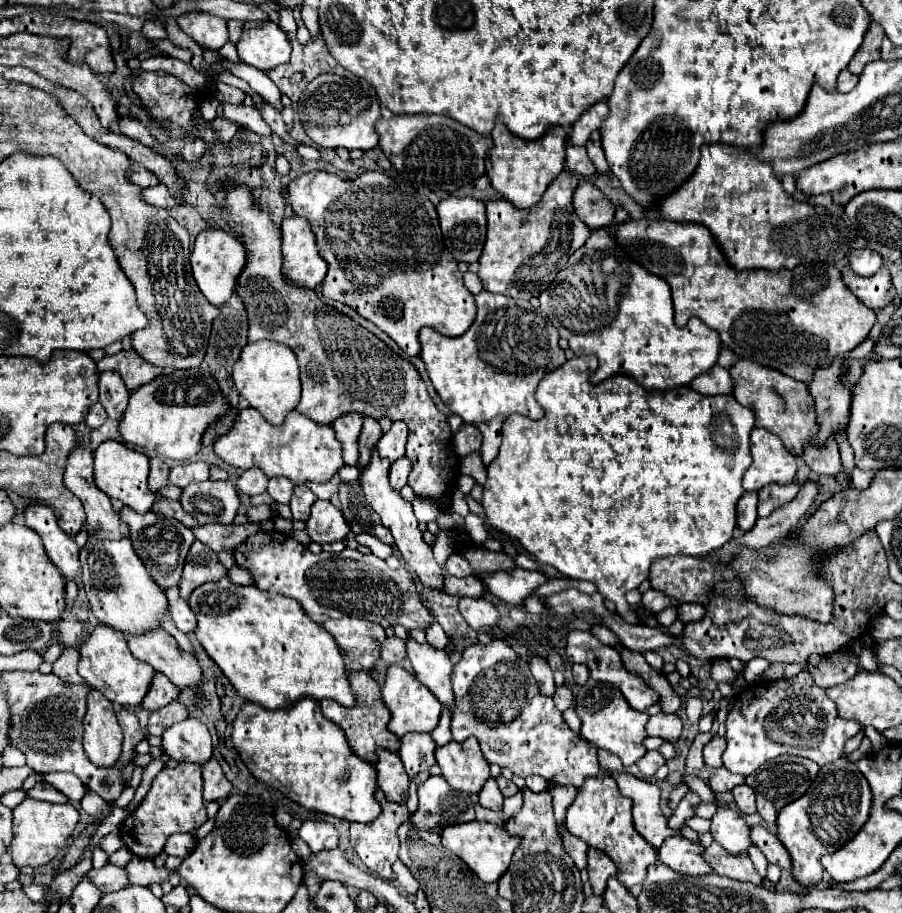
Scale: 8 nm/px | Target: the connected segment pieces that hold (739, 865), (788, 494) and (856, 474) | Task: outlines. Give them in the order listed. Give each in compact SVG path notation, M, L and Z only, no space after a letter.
M712 842L706 848L704 858L720 876L728 876L728 878L742 880L742 882L752 882L756 886L762 884L762 876L756 872L748 854L746 856L730 856L730 852L726 852L720 844Z
M796 482L770 484L770 488L762 488L762 492L758 492L758 496L760 496L760 500L758 500L758 516L772 514L776 508L790 502L798 494L798 490L800 490L800 484L796 484Z
M854 468L854 472L852 472L852 486L866 488L866 484L870 484L872 478L874 478L874 472L864 472L860 468Z

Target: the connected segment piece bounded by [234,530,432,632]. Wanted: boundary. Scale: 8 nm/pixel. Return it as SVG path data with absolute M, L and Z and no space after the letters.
M270 530L248 536L234 552L236 564L250 570L260 590L290 596L302 604L306 614L322 624L326 618L354 616L364 618L384 628L402 624L408 632L414 628L428 628L432 624L430 612L420 604L414 576L406 568L392 570L374 554L360 554L344 548L342 552L312 554L292 536Z

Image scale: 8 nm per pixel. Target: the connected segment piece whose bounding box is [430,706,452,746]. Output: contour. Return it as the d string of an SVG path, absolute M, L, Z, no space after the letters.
M448 706L442 708L440 722L438 722L438 726L430 732L430 736L432 736L432 740L436 742L436 746L444 746L444 744L448 744L448 742L452 740L452 736L450 736L450 708L448 708Z

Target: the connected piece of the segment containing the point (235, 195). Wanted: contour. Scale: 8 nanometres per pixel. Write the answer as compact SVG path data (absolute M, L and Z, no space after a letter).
M228 184L224 188L224 206L222 206L222 220L232 228L234 236L244 244L246 248L246 264L238 276L236 292L244 302L246 314L248 314L248 340L272 340L286 344L294 350L298 362L300 362L300 380L302 380L302 400L298 402L296 410L310 420L318 424L330 426L338 416L344 416L346 412L358 412L362 418L374 416L374 418L390 418L392 422L402 420L408 424L408 452L406 456L412 462L412 472L408 478L408 486L414 490L418 498L430 498L434 502L446 502L454 488L458 478L458 456L452 448L452 430L446 422L446 416L436 408L432 402L428 388L424 380L420 378L418 370L406 360L400 358L396 352L392 352L380 338L376 338L372 332L356 324L346 314L338 312L336 308L324 304L314 290L310 288L294 288L292 284L286 284L282 276L282 252L280 252L280 228L272 222L272 214L264 208L260 208L252 196L252 188L248 184Z

